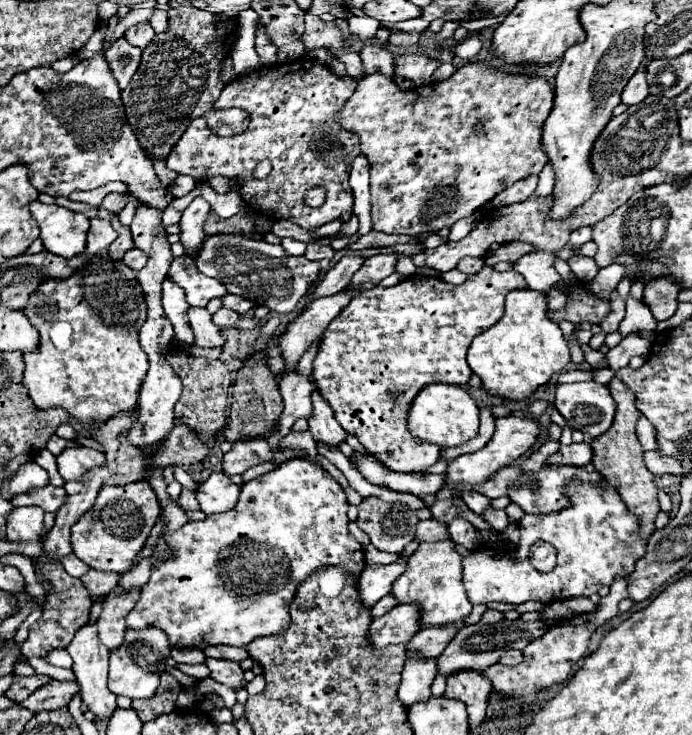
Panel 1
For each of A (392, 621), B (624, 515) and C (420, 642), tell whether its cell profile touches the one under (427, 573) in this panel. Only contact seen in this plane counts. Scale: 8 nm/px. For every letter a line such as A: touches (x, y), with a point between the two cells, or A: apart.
A: touches (417, 605)
B: touches (463, 583)
C: touches (441, 626)

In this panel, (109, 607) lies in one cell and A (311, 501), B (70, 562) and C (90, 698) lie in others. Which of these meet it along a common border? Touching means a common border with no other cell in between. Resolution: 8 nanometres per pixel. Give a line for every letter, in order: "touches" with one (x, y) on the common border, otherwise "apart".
A: touches (132, 609)
B: apart
C: touches (99, 638)

